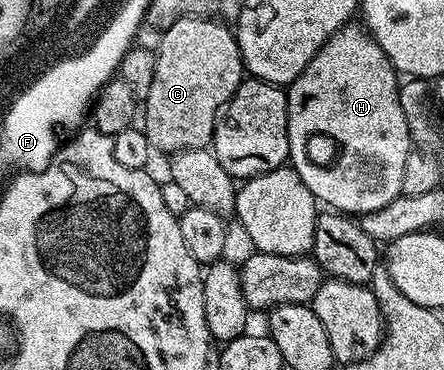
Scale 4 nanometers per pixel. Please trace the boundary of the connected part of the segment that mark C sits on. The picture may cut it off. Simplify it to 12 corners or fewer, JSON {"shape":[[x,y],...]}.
{"shape":[[186,16],[161,33],[144,131],[206,148],[244,79],[238,37]]}

